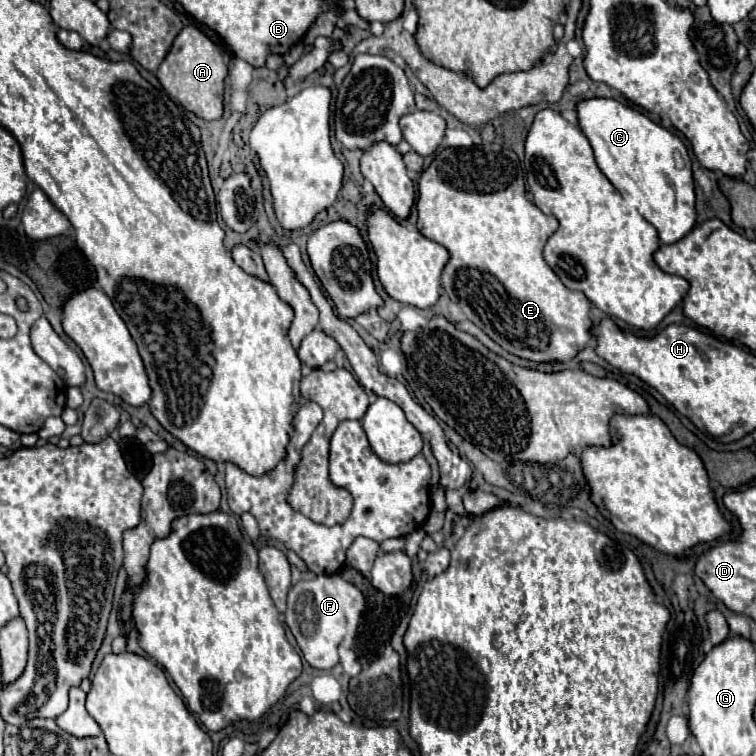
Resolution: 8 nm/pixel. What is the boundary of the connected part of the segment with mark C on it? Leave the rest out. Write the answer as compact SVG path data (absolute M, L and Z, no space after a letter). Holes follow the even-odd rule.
M612 98L580 100L576 104L576 112L580 130L594 150L598 168L622 198L658 230L662 244L674 244L684 238L696 222L692 166L684 142L666 128L654 124L642 112ZM676 152L680 152L684 160L682 168L676 168Z

